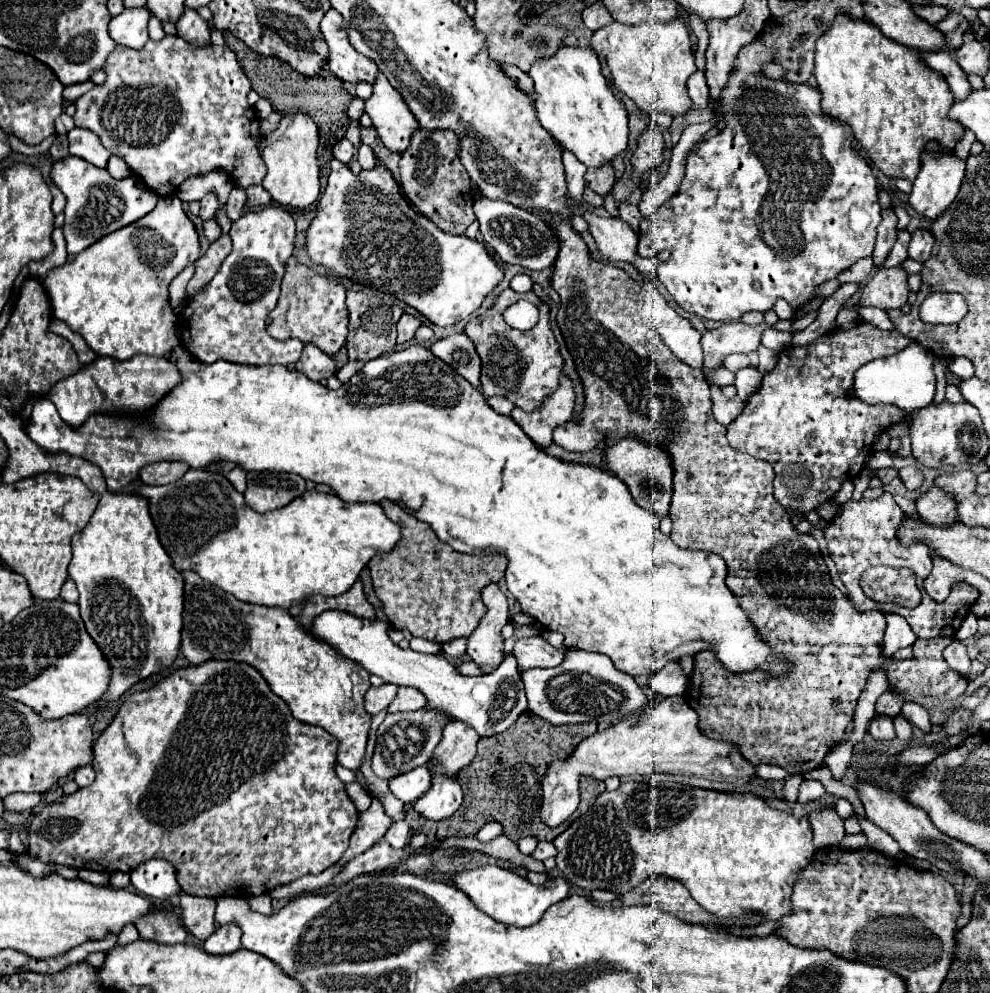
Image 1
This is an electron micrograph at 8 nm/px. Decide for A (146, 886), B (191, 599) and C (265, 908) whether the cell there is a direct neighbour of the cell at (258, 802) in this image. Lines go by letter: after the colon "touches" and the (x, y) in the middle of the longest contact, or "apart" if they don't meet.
A: touches (164, 859)
B: touches (279, 696)
C: touches (257, 895)

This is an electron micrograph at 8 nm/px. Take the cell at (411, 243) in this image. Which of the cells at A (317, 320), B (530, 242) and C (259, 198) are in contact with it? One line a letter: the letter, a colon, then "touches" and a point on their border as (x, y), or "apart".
A: touches (333, 274)
B: touches (488, 249)
C: apart

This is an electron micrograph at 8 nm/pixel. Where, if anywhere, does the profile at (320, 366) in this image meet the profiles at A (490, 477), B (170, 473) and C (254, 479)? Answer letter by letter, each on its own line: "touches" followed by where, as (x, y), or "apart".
A: touches (308, 377)
B: apart
C: apart

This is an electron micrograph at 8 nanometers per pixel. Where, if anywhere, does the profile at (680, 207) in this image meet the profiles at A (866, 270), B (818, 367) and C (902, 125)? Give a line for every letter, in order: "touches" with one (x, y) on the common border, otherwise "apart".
A: touches (852, 265)
B: apart
C: touches (841, 122)

